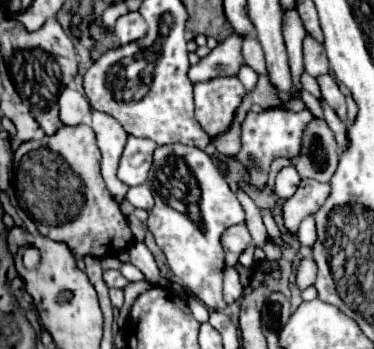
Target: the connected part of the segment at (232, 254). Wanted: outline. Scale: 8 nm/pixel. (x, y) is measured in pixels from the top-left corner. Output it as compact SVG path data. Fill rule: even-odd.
M244 223L228 227L222 235L222 247L225 251L225 265L226 267L234 267L238 263L240 253L244 249L248 249L248 245L252 243L252 237L246 229Z

